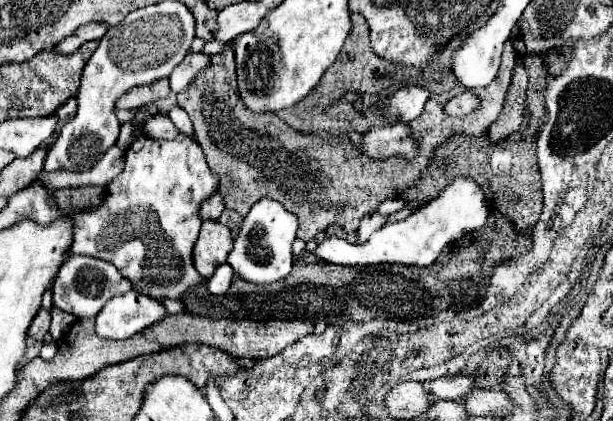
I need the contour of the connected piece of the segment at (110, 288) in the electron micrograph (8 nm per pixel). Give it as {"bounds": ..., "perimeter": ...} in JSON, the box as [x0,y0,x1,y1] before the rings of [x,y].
{"bounds":[53,256,133,318],"perimeter":[[[69,256],[53,284],[53,306],[77,318],[93,318],[105,306],[107,300],[125,294],[131,288],[133,284],[125,276],[121,276],[111,262],[103,262],[91,256]]]}

